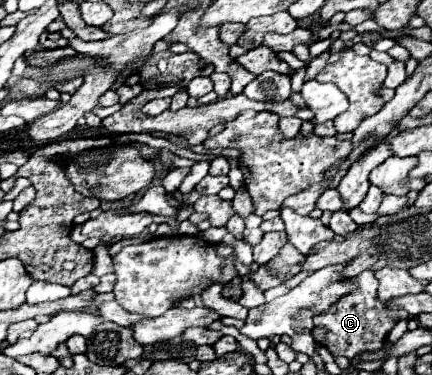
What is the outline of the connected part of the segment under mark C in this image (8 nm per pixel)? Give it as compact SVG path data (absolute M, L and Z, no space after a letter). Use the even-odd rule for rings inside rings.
M363 271L361 275L355 277L355 281L359 283L359 289L355 293L345 295L343 299L339 299L333 305L333 309L315 317L313 337L317 343L325 345L335 357L343 355L343 357L353 359L365 351L377 353L377 349L385 345L387 333L393 329L395 317L399 317L399 319L407 317L405 311L389 311L385 307L385 303L381 303L377 299L377 279L375 279L373 271Z

